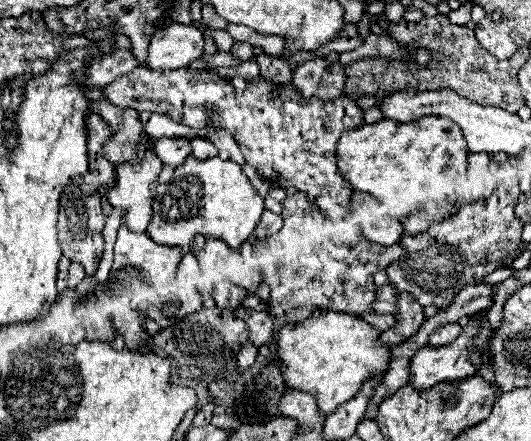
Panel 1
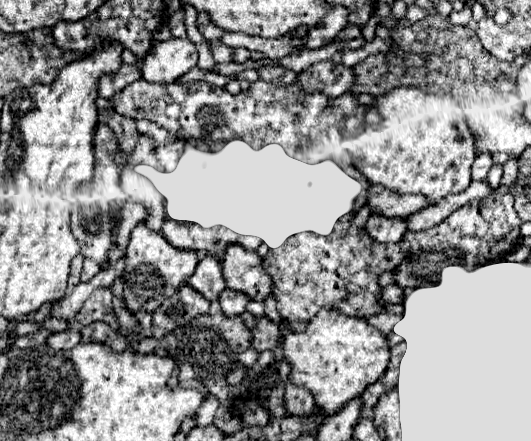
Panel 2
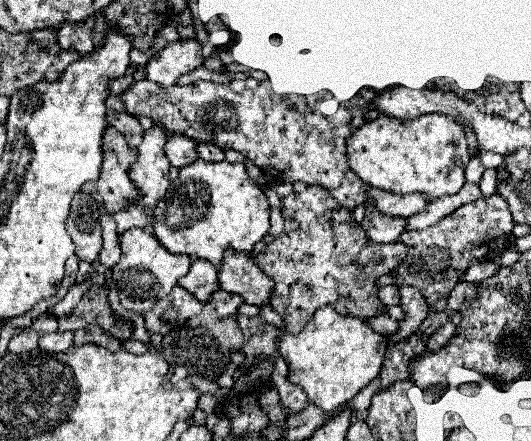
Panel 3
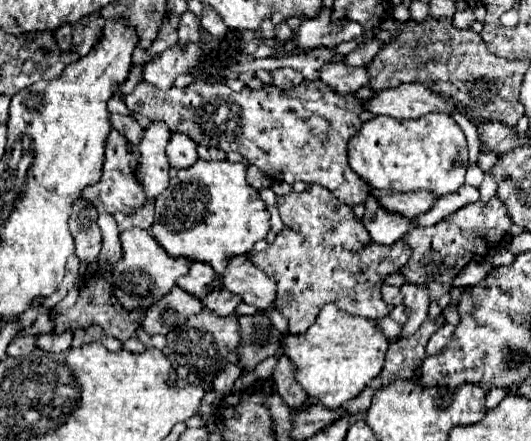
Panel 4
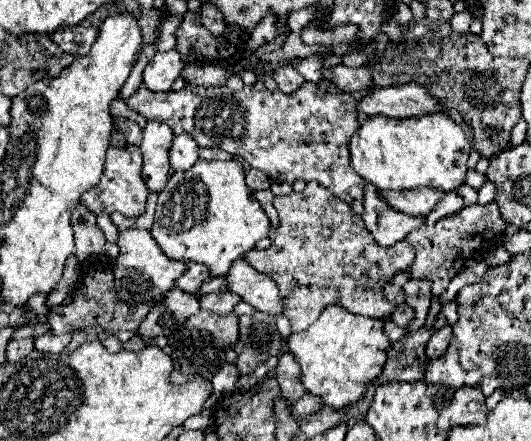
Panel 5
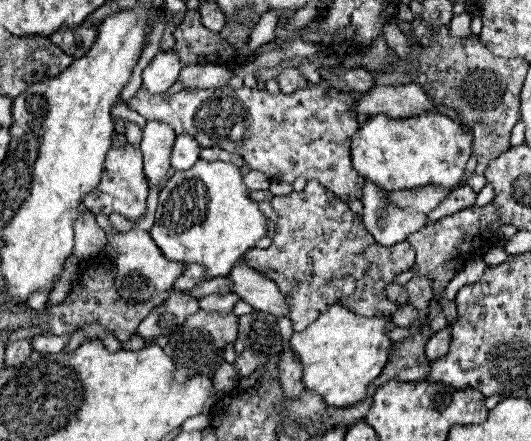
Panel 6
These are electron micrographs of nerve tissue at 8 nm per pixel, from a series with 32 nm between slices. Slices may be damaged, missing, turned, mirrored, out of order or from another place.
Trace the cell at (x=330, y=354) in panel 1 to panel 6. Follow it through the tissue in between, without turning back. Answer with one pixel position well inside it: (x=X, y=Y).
(x=342, y=352)

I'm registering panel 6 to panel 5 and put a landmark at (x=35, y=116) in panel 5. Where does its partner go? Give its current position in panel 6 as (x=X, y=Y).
(x=35, y=116)

